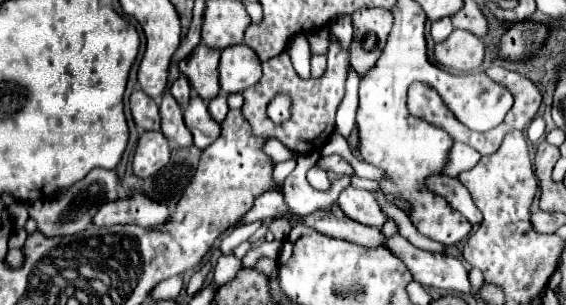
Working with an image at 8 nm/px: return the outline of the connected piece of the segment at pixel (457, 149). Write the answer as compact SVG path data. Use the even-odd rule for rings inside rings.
M455 142L453 148L449 150L449 156L447 156L447 164L443 168L443 174L459 174L467 168L473 166L475 160L479 160L481 154L477 150L473 150L471 146L463 144L463 142Z

